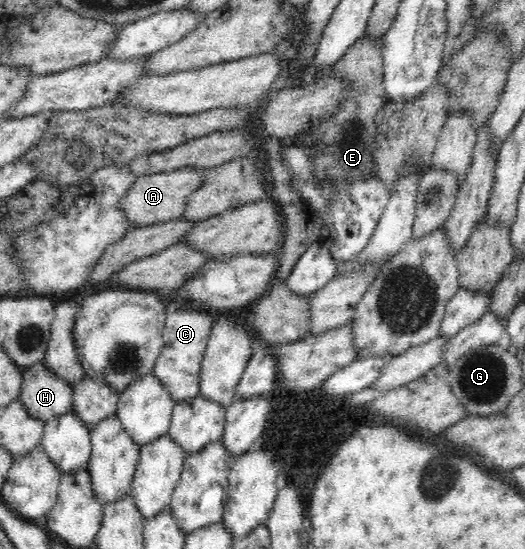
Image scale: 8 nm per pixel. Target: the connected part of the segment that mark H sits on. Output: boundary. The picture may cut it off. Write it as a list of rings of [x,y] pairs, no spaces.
[[[43,362],[25,368],[22,373],[18,399],[33,418],[46,422],[72,410],[73,387],[56,378]]]

